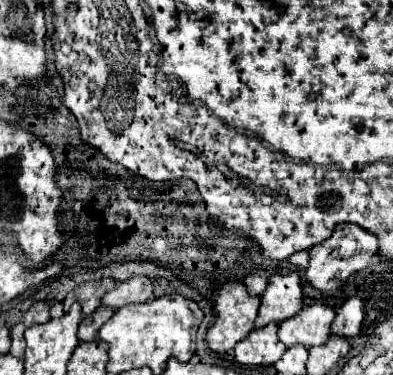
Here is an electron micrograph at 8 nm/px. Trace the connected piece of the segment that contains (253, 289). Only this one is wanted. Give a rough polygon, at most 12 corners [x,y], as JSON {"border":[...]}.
{"border":[[254,269],[244,279],[250,295],[262,295],[268,273]]}

